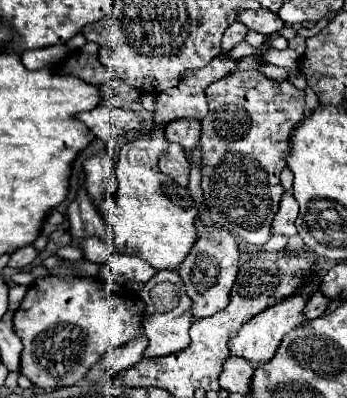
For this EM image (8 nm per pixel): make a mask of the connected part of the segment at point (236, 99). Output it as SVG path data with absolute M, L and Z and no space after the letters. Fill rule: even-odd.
M245 70L245 74L231 72L227 78L213 82L207 86L205 96L209 114L201 122L201 188L209 218L245 242L263 246L271 236L269 224L283 194L279 174L289 152L287 136L305 112L303 90L297 90L289 80L269 80L259 70ZM243 128L245 132L241 134Z

